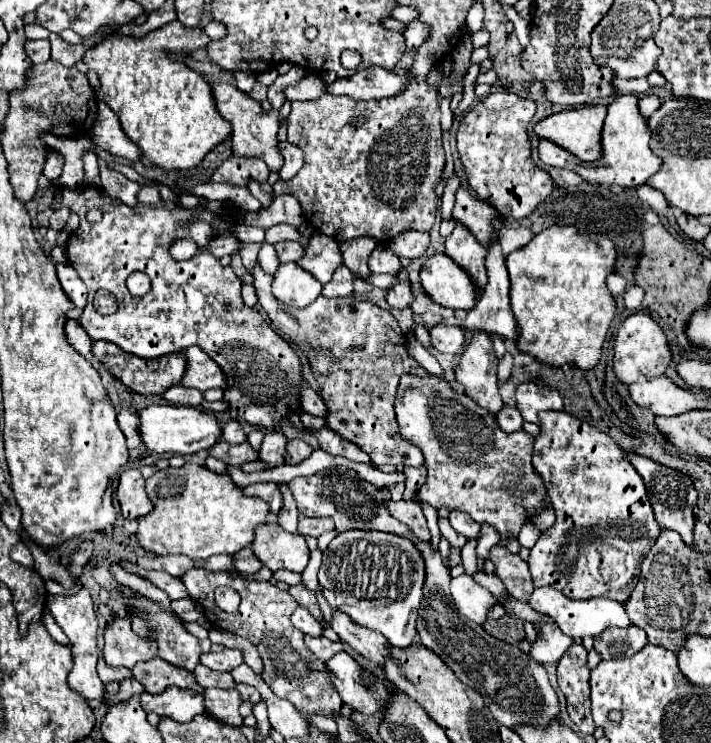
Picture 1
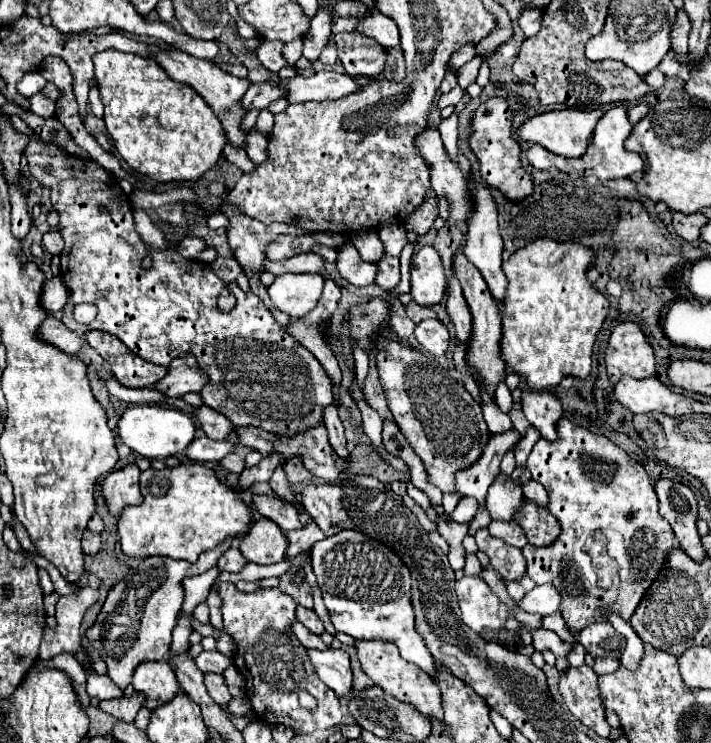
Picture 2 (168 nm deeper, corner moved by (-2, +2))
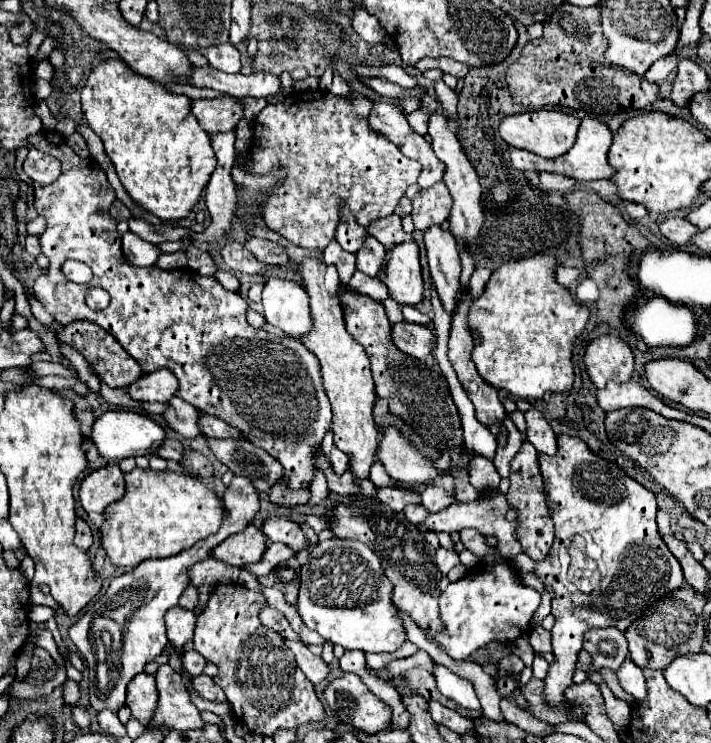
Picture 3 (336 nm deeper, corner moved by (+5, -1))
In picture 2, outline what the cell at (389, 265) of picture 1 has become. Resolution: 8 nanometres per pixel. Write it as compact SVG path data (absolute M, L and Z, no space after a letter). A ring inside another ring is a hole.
M359 229L359 231L355 231L355 233L351 235L351 241L353 241L353 245L357 247L359 255L363 257L363 261L375 263L375 261L385 253L383 243L379 241L377 231L373 231L373 229L365 229L365 231Z

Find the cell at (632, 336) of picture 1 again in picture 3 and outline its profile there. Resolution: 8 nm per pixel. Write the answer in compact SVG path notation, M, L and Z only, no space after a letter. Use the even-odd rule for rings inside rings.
M602 334L592 340L586 348L584 362L590 380L598 388L604 388L608 380L628 382L634 374L634 354L630 346L614 334Z

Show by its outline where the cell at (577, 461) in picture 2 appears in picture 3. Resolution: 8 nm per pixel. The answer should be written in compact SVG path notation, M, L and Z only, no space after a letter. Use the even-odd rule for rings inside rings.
M568 434L558 436L558 452L556 456L544 456L538 454L538 464L544 478L544 490L546 490L546 504L548 512L556 526L556 540L550 548L550 554L544 560L533 561L524 552L520 556L514 556L512 568L523 576L533 572L534 576L544 584L546 592L552 592L552 616L556 618L556 624L552 628L552 648L556 662L550 666L546 676L546 690L544 696L548 702L556 706L566 706L572 712L574 720L582 718L582 712L576 708L570 708L564 690L572 684L574 664L576 664L576 652L582 648L582 636L590 628L606 628L610 622L624 632L656 598L662 594L676 590L684 584L684 576L680 572L680 562L668 552L668 546L658 534L656 528L656 498L654 494L630 478L622 468L616 468L608 464L604 458L594 454L584 440Z

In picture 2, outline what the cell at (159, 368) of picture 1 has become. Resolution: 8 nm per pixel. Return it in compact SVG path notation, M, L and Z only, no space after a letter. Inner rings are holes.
M87 331L85 341L111 365L113 377L125 387L153 387L167 373L167 367L137 357L117 337L105 331Z

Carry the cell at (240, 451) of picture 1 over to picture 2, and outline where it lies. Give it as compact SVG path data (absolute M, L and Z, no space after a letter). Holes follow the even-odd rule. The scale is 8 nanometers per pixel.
M197 437L191 441L191 445L185 449L183 457L197 461L197 463L217 463L227 453L233 453L235 447L227 441L211 441L209 437Z

